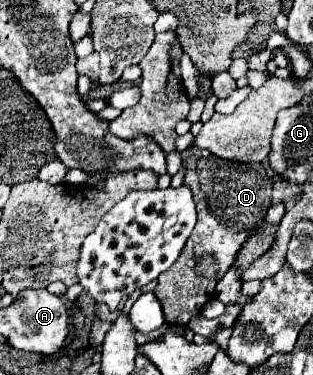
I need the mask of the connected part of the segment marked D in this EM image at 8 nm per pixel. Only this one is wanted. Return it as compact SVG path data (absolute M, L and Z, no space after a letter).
M207 150L179 152L185 168L183 184L191 188L197 204L197 224L185 242L175 264L157 278L153 294L161 302L169 324L185 326L199 314L205 302L215 294L215 284L231 268L241 244L257 228L263 226L263 216L271 206L271 180L261 164L239 164L213 156Z

